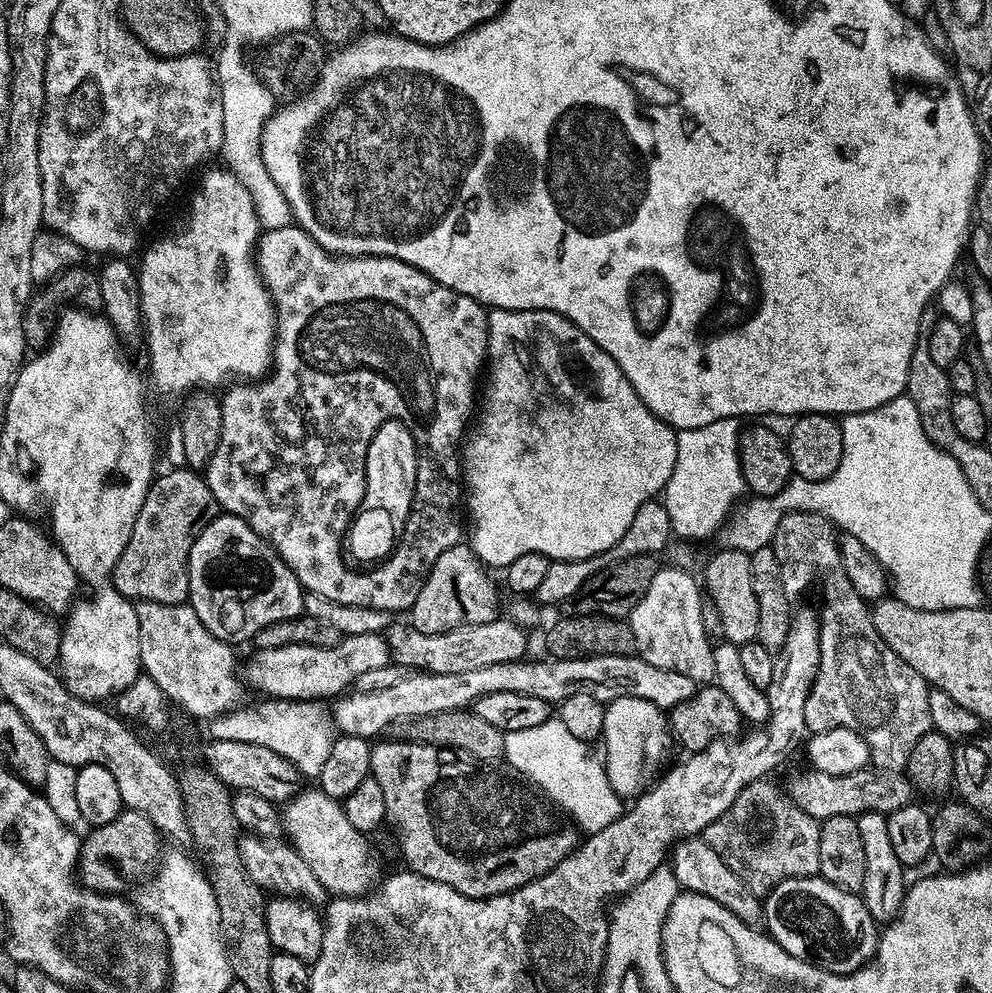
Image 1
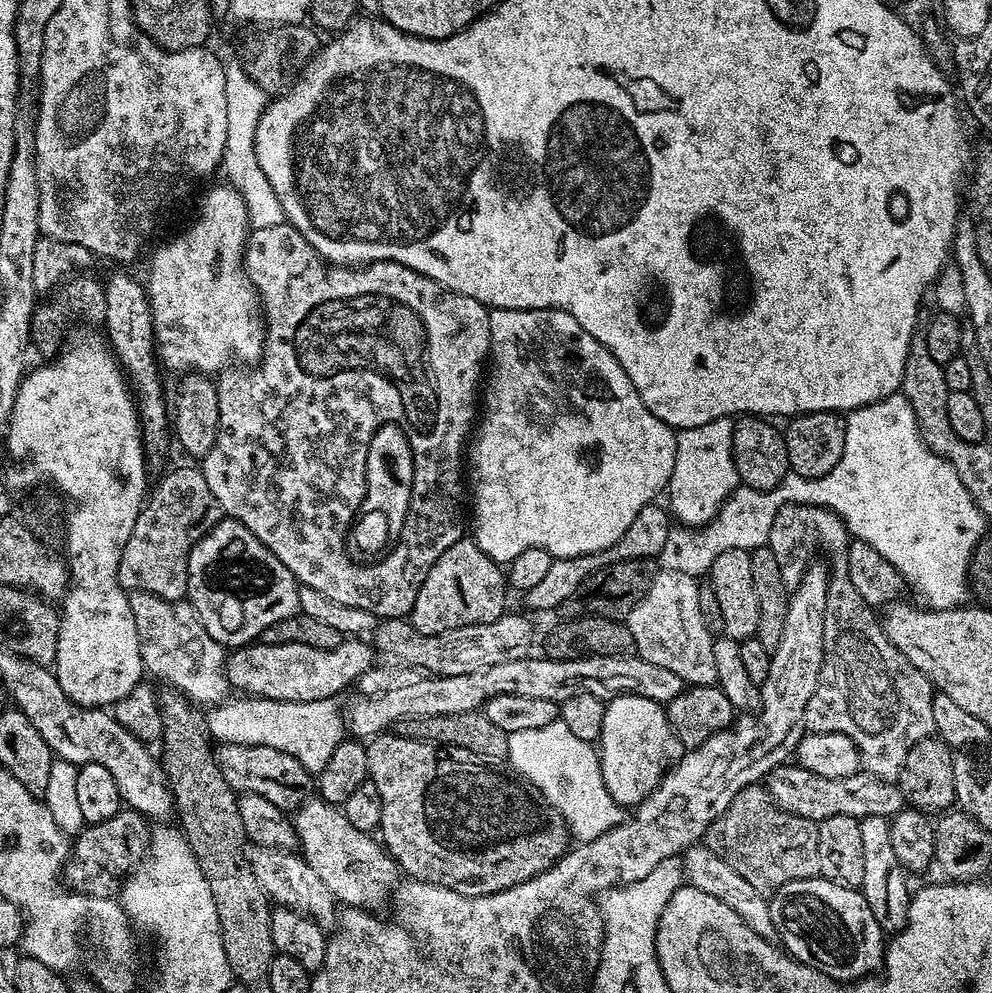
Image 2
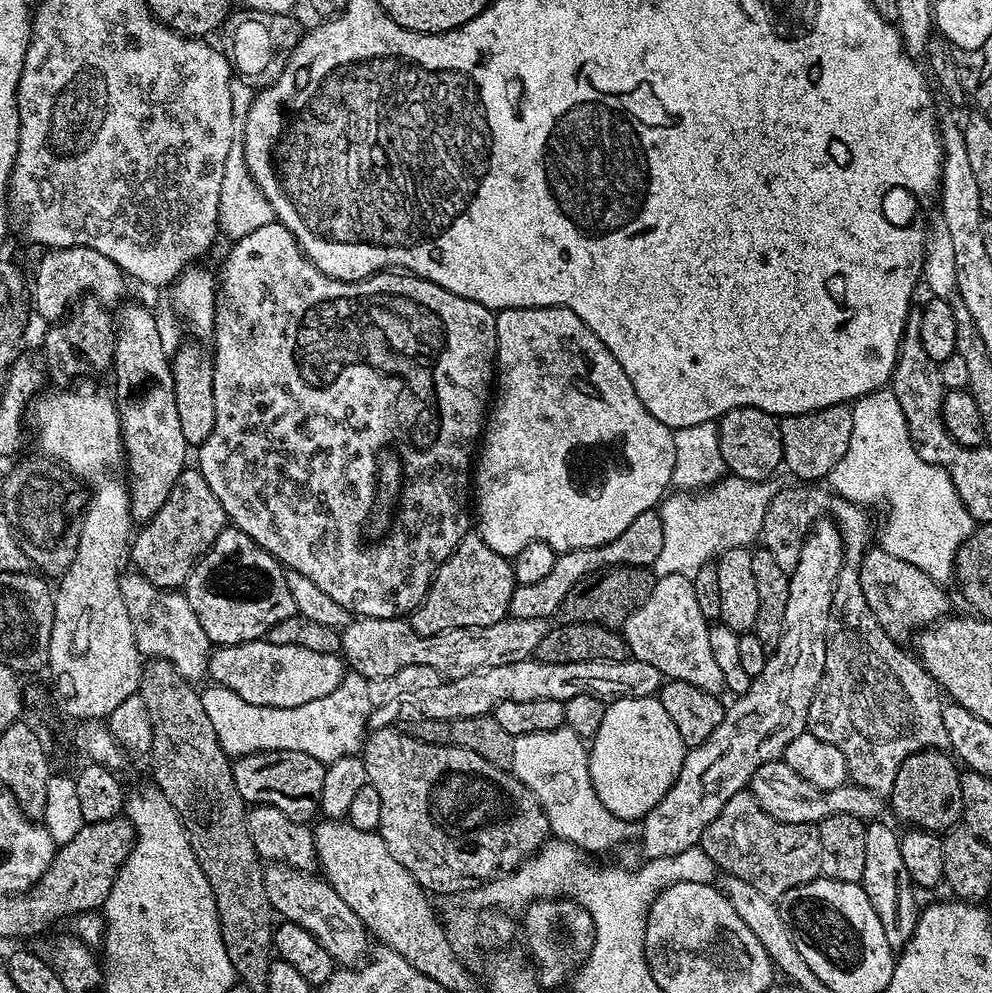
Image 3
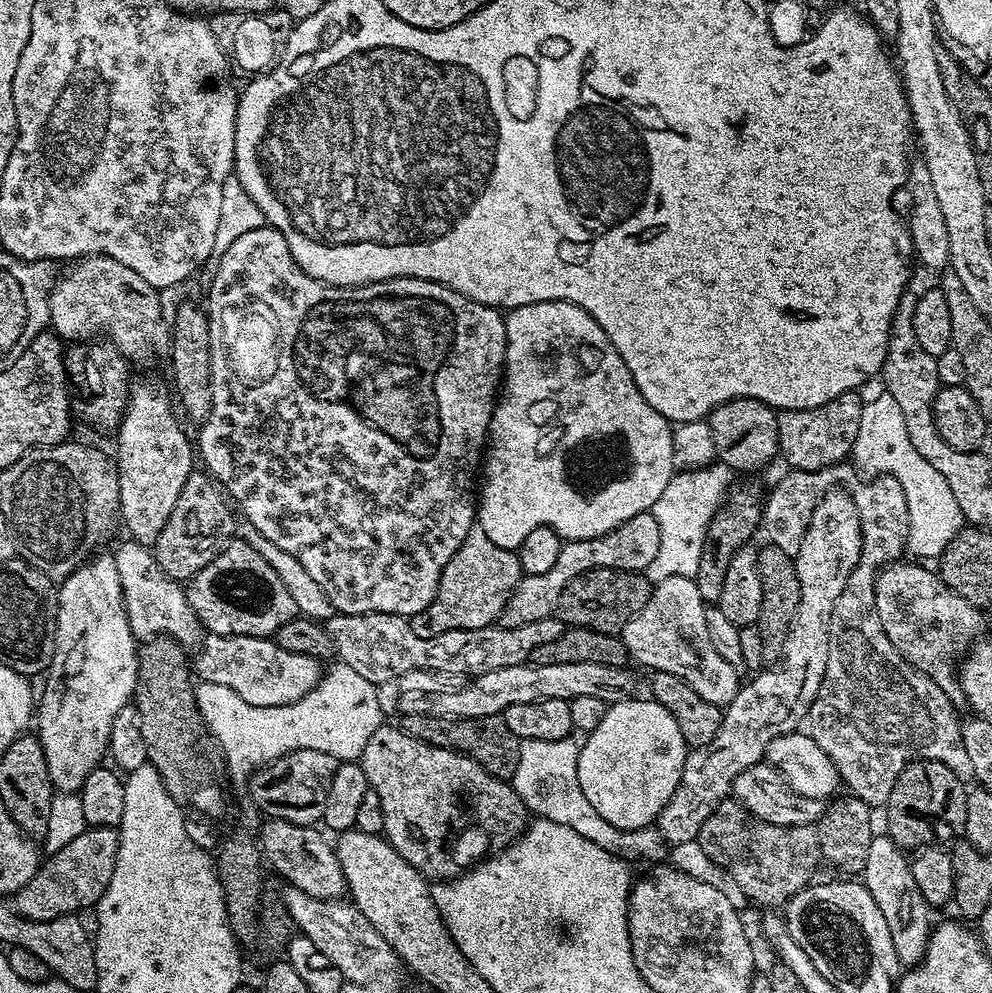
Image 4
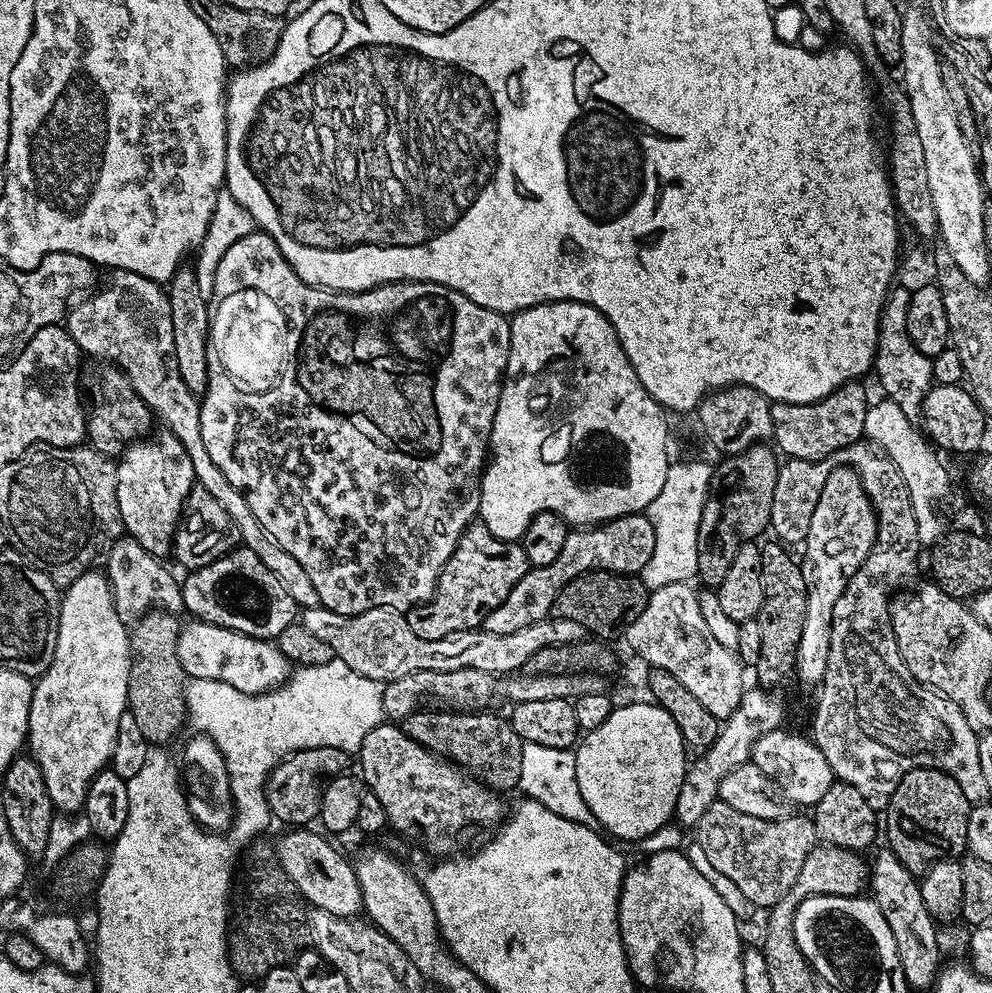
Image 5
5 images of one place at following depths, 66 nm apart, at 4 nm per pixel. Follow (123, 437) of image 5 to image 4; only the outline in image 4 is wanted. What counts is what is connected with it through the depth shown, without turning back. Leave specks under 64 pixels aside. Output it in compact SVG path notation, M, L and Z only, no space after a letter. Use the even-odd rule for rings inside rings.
M96 338L91 342L80 342L69 347L66 352L68 374L73 385L80 387L84 399L84 416L96 428L108 434L115 433L120 426L120 417L128 405L129 361L107 338Z

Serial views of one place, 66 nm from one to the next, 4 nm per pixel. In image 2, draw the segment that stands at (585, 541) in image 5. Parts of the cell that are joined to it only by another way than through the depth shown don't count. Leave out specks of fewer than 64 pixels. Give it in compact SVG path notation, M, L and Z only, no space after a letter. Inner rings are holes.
M653 502L642 506L642 510L638 510L638 518L634 518L634 522L630 522L626 534L622 534L622 538L618 538L618 542L614 542L614 546L594 554L553 559L548 573L529 592L523 593L522 600L525 600L536 612L552 612L555 608L557 611L571 596L576 595L582 582L586 582L586 578L590 578L590 574L602 570L602 566L610 566L614 562L623 560L650 560L659 556L662 548L666 546L666 540L674 524L670 519L669 509L664 506L659 508L658 505L659 503Z

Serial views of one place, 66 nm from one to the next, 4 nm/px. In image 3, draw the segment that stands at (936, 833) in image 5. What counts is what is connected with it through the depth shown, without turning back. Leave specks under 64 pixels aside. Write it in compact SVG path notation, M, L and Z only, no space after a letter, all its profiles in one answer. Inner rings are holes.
M927 748L910 754L898 766L894 786L890 793L890 812L904 823L904 826L925 828L928 832L947 833L961 823L964 807L962 806L962 772L957 761L947 751L939 748Z

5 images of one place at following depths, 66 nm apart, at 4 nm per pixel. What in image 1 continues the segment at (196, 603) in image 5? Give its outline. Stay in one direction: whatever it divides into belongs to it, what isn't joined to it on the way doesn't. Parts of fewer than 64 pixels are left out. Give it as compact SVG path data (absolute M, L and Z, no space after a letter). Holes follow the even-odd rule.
M218 514L198 534L188 559L188 599L194 614L219 640L237 642L251 641L262 630L262 626L270 626L270 622L282 622L286 618L294 618L304 612L305 591L298 578L286 566L286 562L278 555L269 541L264 540L242 518L227 514Z

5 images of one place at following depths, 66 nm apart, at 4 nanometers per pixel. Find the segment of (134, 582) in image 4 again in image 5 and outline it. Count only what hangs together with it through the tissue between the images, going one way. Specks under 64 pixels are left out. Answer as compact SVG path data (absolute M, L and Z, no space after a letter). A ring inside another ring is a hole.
M121 538L115 540L111 548L106 553L106 575L108 584L112 588L114 606L120 613L127 613L127 608L147 609L155 605L157 609L164 609L166 612L180 614L185 611L184 589L179 579L175 580L161 561L150 555L138 542L131 538Z

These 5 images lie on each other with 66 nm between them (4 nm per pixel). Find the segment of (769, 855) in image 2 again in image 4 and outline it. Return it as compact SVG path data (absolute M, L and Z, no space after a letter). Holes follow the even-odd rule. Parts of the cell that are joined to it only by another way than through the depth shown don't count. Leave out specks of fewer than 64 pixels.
M729 798L723 800L713 812L710 814L710 818L706 818L706 822L702 826L699 837L700 845L702 850L706 850L706 854L710 854L710 858L718 866L722 866L722 870L726 870L730 874L730 878L734 878L734 882L738 882L738 886L742 886L745 897L749 901L752 900L756 904L765 904L763 907L768 910L776 910L781 906L787 904L788 899L794 894L798 894L803 888L808 887L809 884L813 883L814 877L812 876L816 872L816 867L822 864L822 857L820 855L820 843L818 842L818 834L816 833L813 825L807 824L806 826L774 826L770 822L762 822L754 814L750 814L745 810L741 804L737 804L735 800Z

